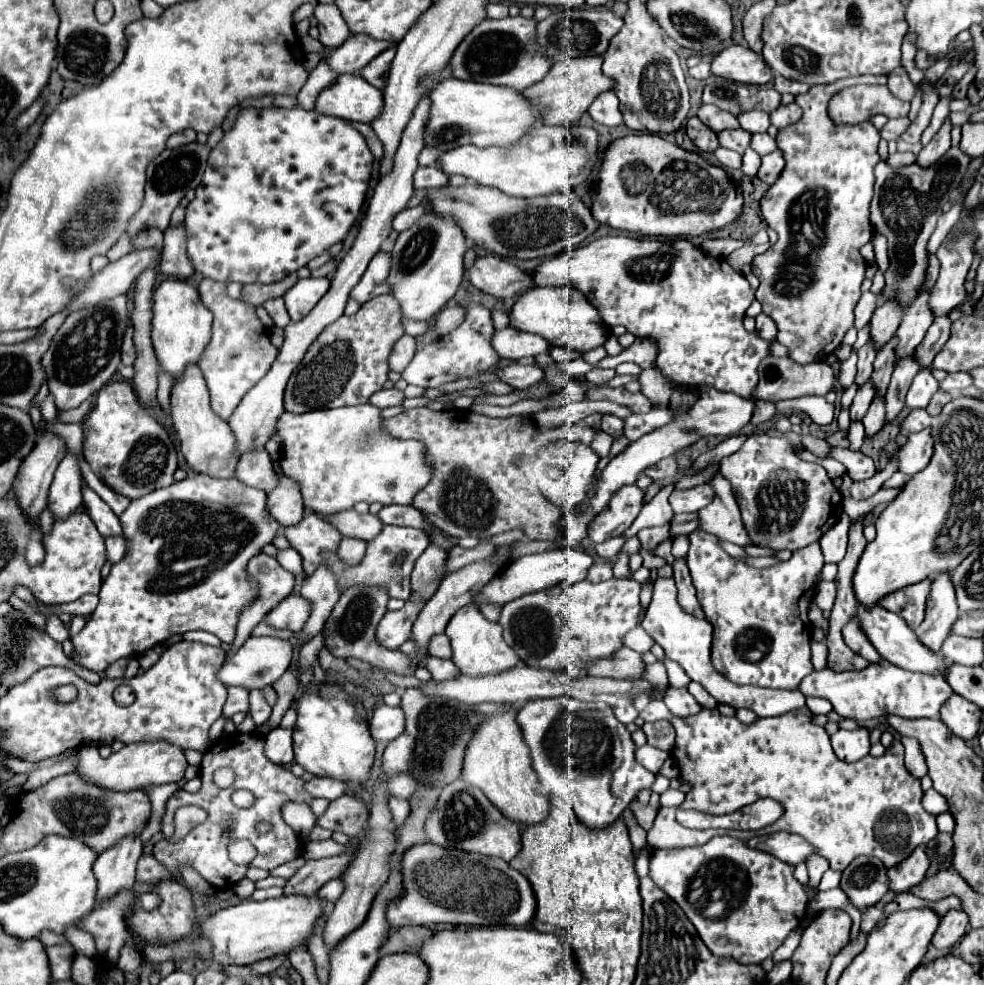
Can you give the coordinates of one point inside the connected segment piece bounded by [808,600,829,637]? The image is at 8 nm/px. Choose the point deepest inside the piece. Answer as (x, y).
(815, 615)

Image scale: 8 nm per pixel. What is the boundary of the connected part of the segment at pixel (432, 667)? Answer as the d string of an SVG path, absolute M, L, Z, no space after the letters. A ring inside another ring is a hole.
M426 658L426 668L430 670L432 674L432 680L436 682L444 682L444 678L438 678L438 676L450 676L450 678L456 678L460 672L458 668L454 666L452 660L440 660L440 658Z

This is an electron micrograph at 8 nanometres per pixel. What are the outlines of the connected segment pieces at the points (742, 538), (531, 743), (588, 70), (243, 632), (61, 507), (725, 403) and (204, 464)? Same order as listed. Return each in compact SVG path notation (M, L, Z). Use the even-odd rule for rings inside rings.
M716 474L712 480L712 486L718 488L718 498L714 498L714 502L710 506L706 506L698 512L700 528L722 540L728 540L732 544L750 546L752 544L750 536L742 524L736 498L734 498L728 482L720 474Z
M566 696L534 700L526 702L520 708L516 722L522 728L526 746L530 748L532 768L536 770L538 780L542 784L540 792L548 796L550 806L554 798L562 808L568 806L570 810L574 810L578 820L590 830L604 830L612 826L628 808L628 804L636 798L636 792L642 788L650 788L654 782L654 774L636 764L634 760L636 746L630 738L630 732L626 730L624 724L620 724L614 718L610 706L606 704L584 704Z
M582 56L566 62L556 62L542 82L524 90L532 102L540 102L546 106L544 124L568 124L580 120L580 116L602 92L614 90L616 84L614 78L604 76L600 66L602 66L602 56Z
M266 554L254 556L248 562L248 572L250 572L250 576L254 576L258 580L260 594L254 600L254 604L250 608L246 608L246 612L242 612L242 618L236 628L236 638L230 646L230 650L226 652L228 658L232 654L236 654L236 650L250 638L256 624L262 622L264 616L270 610L274 610L286 596L290 596L292 588L294 588L294 576L288 570L284 570L272 556L266 556Z
M66 450L64 458L60 460L54 480L48 494L48 504L54 516L66 518L82 504L82 472L80 472L80 458Z
M702 386L698 402L692 406L692 410L688 410L682 418L674 418L670 424L666 424L666 426L662 426L662 428L658 428L658 430L642 436L640 440L632 442L622 454L618 454L616 458L610 460L610 464L602 472L602 478L600 478L596 496L590 502L590 508L582 516L576 516L574 510L572 510L562 520L562 530L564 530L566 546L570 546L570 548L578 546L578 542L582 538L586 538L586 526L594 518L594 514L598 514L602 508L608 506L610 496L618 488L622 488L624 484L634 484L636 478L638 478L638 474L644 472L648 466L656 464L658 460L662 460L666 456L672 456L674 452L680 452L680 450L688 448L698 438L704 438L704 436L724 436L724 438L726 436L734 436L734 434L738 434L750 422L752 414L754 414L754 400L746 400L746 398L736 396L736 394L718 392L718 390L712 390L712 386Z
M190 366L182 382L178 382L178 386L172 386L170 406L172 406L172 424L178 434L180 450L188 466L194 472L208 474L212 478L232 478L238 464L238 454L236 454L238 442L228 422L222 422L210 410L210 394L206 390L206 380L202 378L202 372L198 370L198 366Z

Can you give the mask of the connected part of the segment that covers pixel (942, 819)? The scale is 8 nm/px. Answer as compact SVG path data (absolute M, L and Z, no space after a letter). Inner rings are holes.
M950 812L940 814L940 816L936 818L936 822L938 822L938 830L940 830L940 832L948 832L948 834L954 832L954 816L952 816Z

